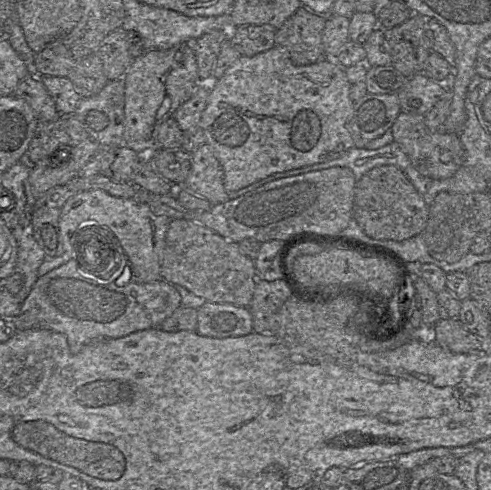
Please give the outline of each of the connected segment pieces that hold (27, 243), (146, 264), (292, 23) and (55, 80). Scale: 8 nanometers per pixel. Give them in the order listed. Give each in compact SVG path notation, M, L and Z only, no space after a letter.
M19 224L12 230L12 234L18 246L16 270L24 277L24 285L20 292L15 295L22 304L39 278L38 269L46 255L34 239L30 228Z
M101 189L80 191L70 197L61 210L59 227L62 234L64 254L69 259L79 258L83 239L92 236L115 237L122 246L138 282L150 283L161 278L161 264L166 233L170 219L156 214L145 203L136 199L115 197Z
M301 6L275 31L275 44L287 52L293 64L310 65L324 57L325 15Z
M41 76L40 79L54 100L59 114L73 115L82 97L72 82L68 78L57 76Z

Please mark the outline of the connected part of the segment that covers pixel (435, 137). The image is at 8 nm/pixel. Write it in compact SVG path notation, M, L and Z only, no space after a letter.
M401 111L391 127L393 142L408 155L412 165L424 176L432 179L452 177L466 160L466 150L459 133L445 130L431 131L424 122L424 115Z

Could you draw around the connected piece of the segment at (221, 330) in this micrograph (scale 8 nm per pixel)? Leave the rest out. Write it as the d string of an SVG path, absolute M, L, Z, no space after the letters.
M206 301L197 309L197 333L212 338L239 337L253 332L248 307Z

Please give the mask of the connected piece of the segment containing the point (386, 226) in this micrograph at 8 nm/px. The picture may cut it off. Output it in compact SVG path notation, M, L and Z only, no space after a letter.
M377 166L356 181L353 218L373 239L403 241L423 232L429 213L427 205L408 177L396 166Z

